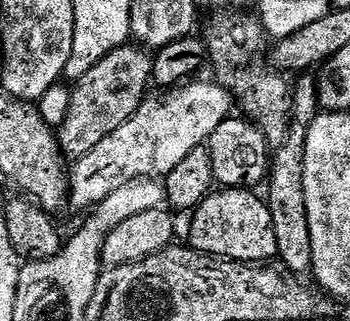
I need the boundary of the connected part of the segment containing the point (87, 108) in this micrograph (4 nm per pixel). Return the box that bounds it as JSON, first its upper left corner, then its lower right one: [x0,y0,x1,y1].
[56,42,154,162]

